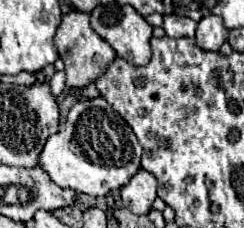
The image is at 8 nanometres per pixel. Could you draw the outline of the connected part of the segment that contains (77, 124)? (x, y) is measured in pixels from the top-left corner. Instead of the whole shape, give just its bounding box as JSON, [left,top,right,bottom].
[38,96,142,198]

